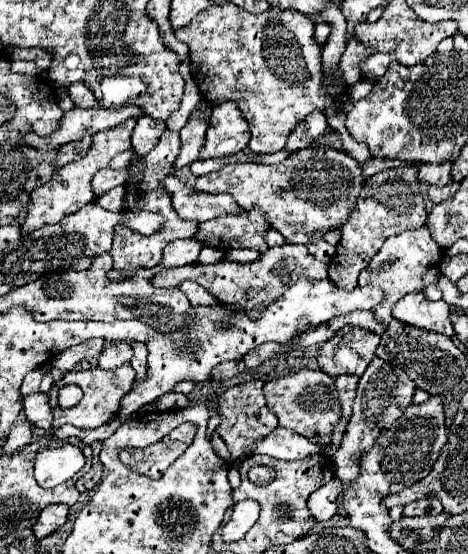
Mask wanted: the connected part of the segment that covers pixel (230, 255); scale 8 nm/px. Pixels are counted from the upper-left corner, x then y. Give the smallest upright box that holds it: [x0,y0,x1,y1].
[225,249,259,263]

